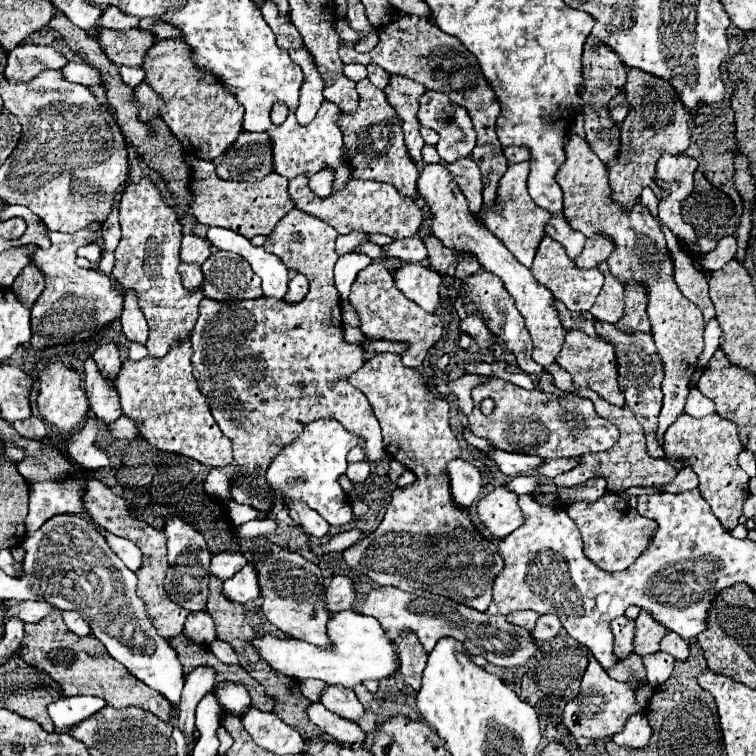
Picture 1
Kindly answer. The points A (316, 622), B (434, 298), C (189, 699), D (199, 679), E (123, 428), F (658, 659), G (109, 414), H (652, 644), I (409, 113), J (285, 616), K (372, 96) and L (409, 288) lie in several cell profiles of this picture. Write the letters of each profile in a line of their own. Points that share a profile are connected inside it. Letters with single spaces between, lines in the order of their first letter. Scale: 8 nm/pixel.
A J
B L
C D
E
F
G
H
I
K

